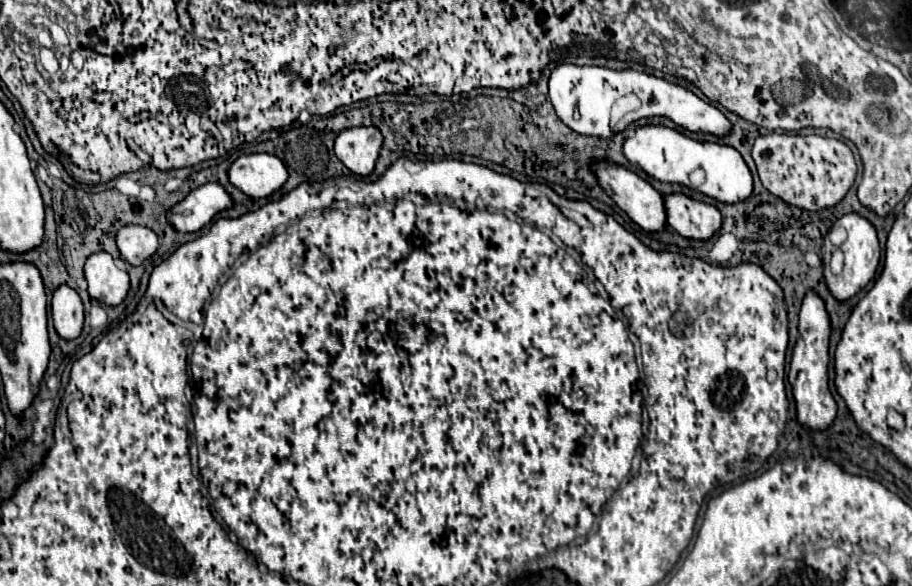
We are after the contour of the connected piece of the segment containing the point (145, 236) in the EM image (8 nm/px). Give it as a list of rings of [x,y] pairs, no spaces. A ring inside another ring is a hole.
[[[125,225],[117,233],[117,247],[121,251],[123,261],[131,265],[141,265],[157,251],[159,237],[149,227]]]

